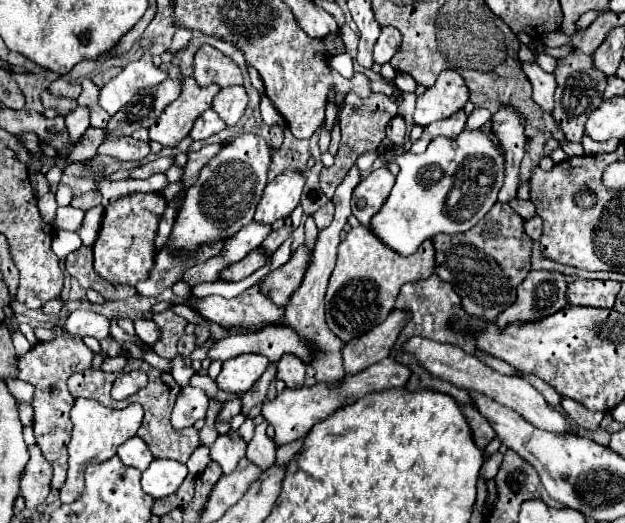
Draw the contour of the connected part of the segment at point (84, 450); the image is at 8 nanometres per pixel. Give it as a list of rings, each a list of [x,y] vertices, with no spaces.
[[[76,399],[74,407],[70,411],[74,429],[72,429],[72,439],[68,445],[68,455],[70,455],[68,457],[68,467],[70,467],[68,479],[66,479],[64,487],[60,489],[62,503],[74,503],[80,499],[80,495],[84,491],[84,471],[86,471],[88,463],[106,461],[110,457],[114,457],[116,449],[138,433],[138,427],[142,425],[142,417],[144,417],[144,411],[142,411],[142,405],[138,405],[138,403],[128,405],[126,409],[118,411],[118,409],[108,409],[92,399]]]

